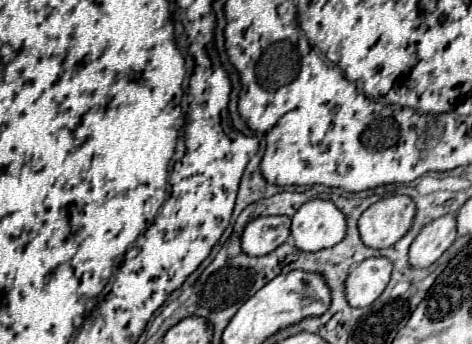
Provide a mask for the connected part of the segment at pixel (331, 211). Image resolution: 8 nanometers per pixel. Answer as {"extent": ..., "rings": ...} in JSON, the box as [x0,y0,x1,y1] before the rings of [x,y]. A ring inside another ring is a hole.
{"extent":[292,199,346,251],"rings":[[[312,199],[292,217],[292,239],[300,251],[328,249],[344,237],[346,217],[332,201]]]}

